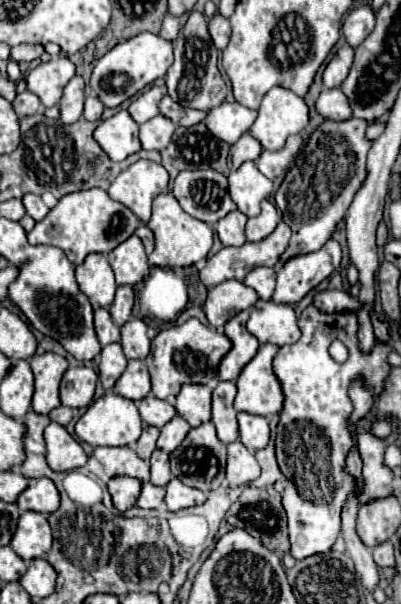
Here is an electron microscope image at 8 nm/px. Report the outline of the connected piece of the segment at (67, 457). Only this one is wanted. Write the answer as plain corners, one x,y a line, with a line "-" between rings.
50,422
44,430
44,440
46,440
46,460
50,470
54,472
66,472
66,470
74,470
86,464
88,456
82,450
80,442
76,442
64,426

